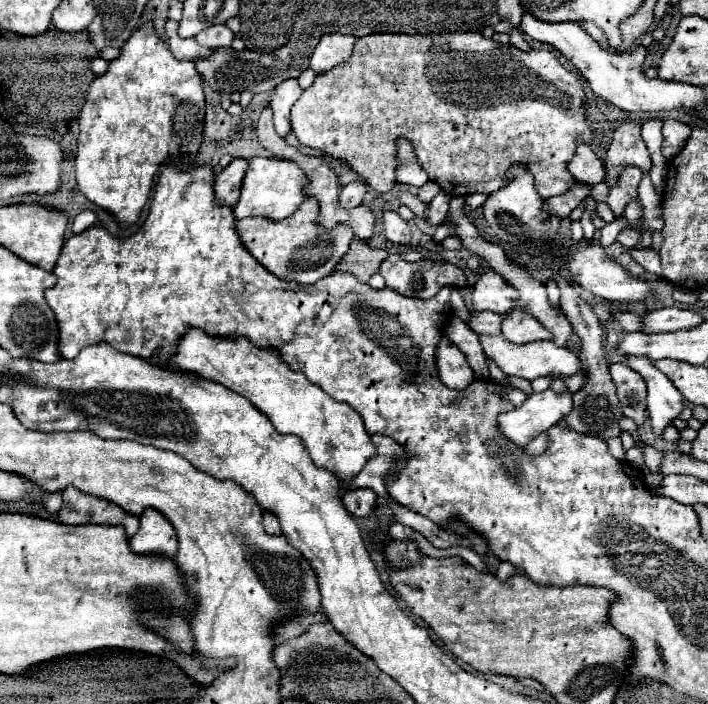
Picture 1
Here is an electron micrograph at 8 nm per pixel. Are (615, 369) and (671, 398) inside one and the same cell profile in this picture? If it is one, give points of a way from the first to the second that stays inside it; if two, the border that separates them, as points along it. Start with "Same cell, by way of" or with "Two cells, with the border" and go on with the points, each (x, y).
Two cells, with the border (628, 366), (632, 370), (638, 372), (638, 374), (640, 374), (640, 376), (642, 376), (642, 378), (646, 381), (646, 406), (649, 412), (649, 419)

